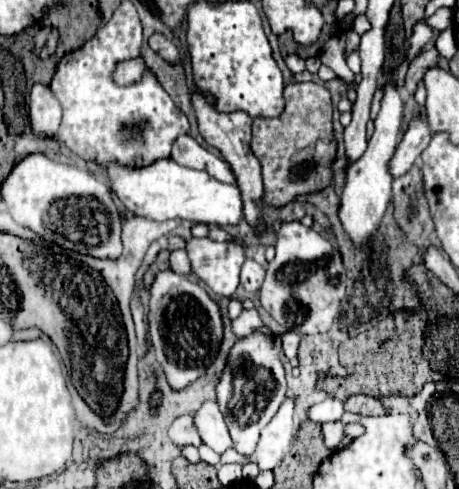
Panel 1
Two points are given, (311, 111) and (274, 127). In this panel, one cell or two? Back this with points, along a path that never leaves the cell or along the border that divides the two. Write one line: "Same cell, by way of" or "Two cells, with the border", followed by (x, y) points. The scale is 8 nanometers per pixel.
Same cell, by way of (293, 123)

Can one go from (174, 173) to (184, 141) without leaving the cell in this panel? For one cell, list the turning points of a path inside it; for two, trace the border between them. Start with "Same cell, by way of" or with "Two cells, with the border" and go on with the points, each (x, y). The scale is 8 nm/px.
Two cells, with the border (171, 159), (188, 168), (205, 170), (208, 174), (212, 175), (212, 178), (216, 178), (220, 182), (225, 182), (226, 184), (236, 183)

